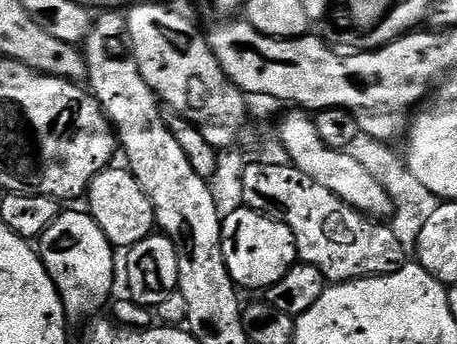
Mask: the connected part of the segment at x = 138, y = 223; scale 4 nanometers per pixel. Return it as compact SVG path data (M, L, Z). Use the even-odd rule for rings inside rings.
M130 169L102 170L87 187L85 202L88 202L91 219L105 232L105 236L116 248L130 248L141 240L150 238L155 225L155 209L141 184L131 174Z

